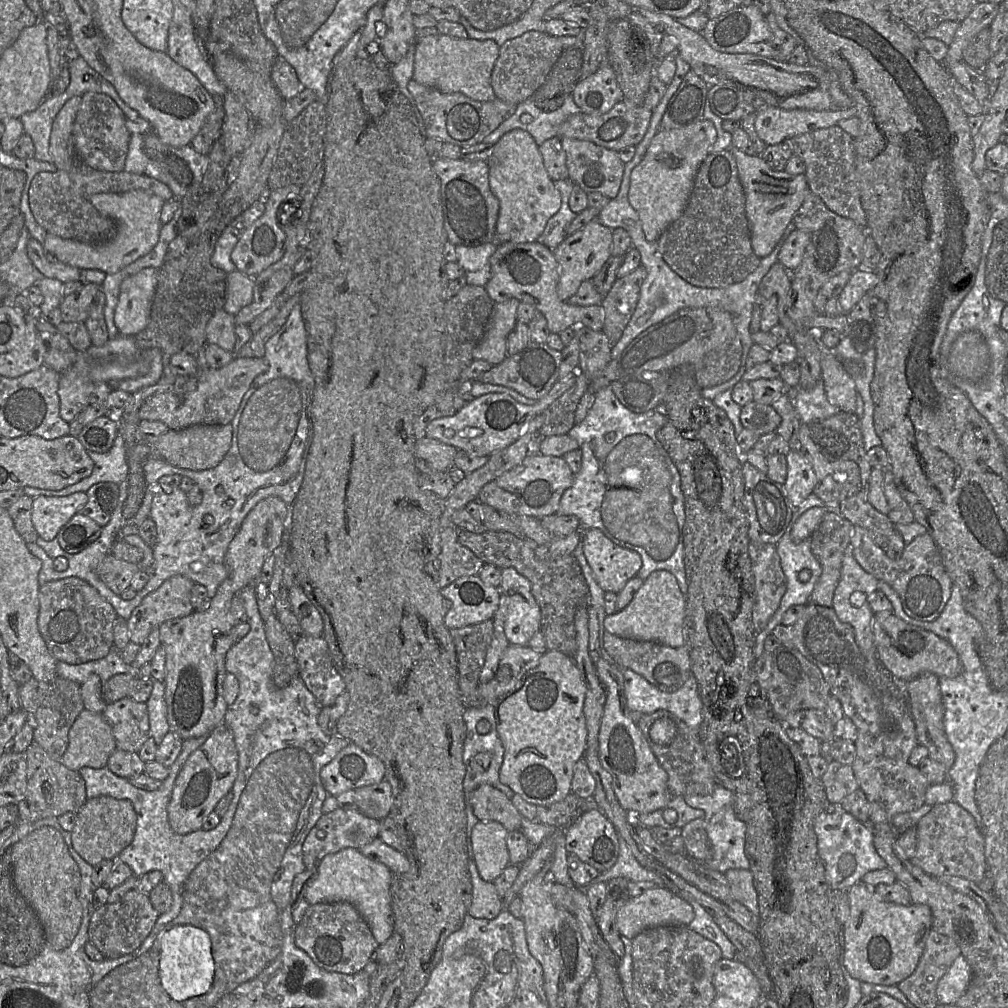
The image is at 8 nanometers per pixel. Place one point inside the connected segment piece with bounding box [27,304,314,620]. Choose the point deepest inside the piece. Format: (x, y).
(272, 432)

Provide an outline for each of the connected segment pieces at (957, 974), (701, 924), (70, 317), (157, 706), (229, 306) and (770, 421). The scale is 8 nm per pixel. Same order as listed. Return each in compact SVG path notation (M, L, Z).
M960 954L937 985L939 1004L955 1004L966 991L971 980L971 968Z
M694 899L686 900L694 911L694 919L687 926L704 938L714 942L721 950L722 959L735 959L736 949L716 924L714 918Z
M85 282L81 288L62 298L59 305L63 322L85 322L90 305L101 286Z
M154 679L153 689L146 704L150 721L150 737L159 746L165 735L170 731L167 719L164 682Z
M239 270L228 274L223 310L235 316L253 301L254 279Z
M753 400L741 407L740 422L744 429L765 435L775 432L780 423L780 416L772 405Z

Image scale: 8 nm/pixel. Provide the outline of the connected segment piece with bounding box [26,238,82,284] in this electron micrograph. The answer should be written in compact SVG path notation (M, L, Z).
M33 238L27 242L27 255L35 268L45 277L67 282L82 281L79 268L64 264L46 252L41 243Z

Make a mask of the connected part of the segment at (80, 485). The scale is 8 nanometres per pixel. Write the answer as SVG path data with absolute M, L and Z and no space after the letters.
M120 433L117 434L112 447L104 453L86 450L94 462L92 473L75 484L61 490L45 490L32 487L22 488L25 495L35 498L44 496L68 496L75 492L86 492L92 485L99 482L112 482L120 485L128 477L128 464L126 460L126 443Z

